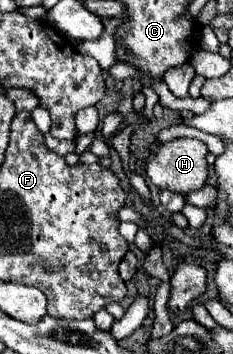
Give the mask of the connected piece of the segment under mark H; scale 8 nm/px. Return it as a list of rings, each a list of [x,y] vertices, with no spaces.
[[[175,138],[171,142],[161,144],[157,154],[147,162],[147,176],[157,188],[165,188],[171,192],[187,194],[191,190],[199,190],[207,184],[207,148],[203,142],[193,138]]]

